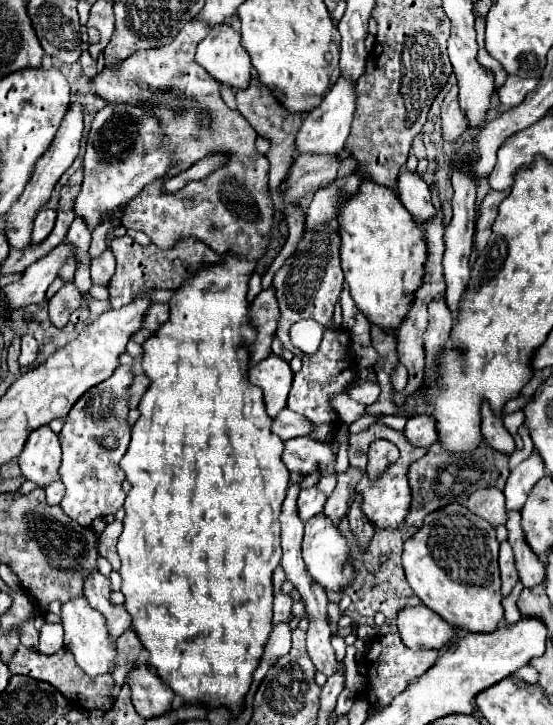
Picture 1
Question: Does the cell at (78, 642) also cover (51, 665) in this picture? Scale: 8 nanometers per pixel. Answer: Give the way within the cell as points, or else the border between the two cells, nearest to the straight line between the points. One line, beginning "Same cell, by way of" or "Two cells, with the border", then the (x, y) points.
Two cells, with the border (64, 647), (73, 652), (77, 664), (83, 669), (85, 674), (98, 677), (111, 673)

